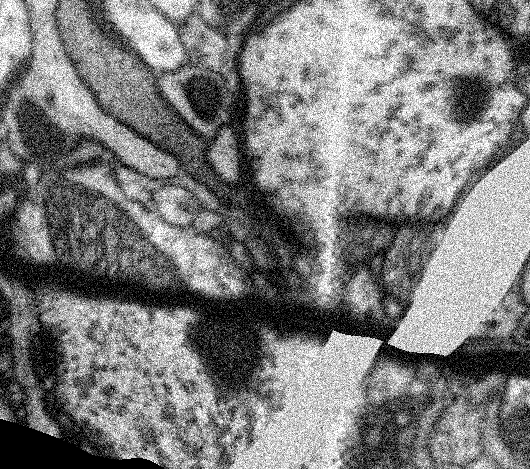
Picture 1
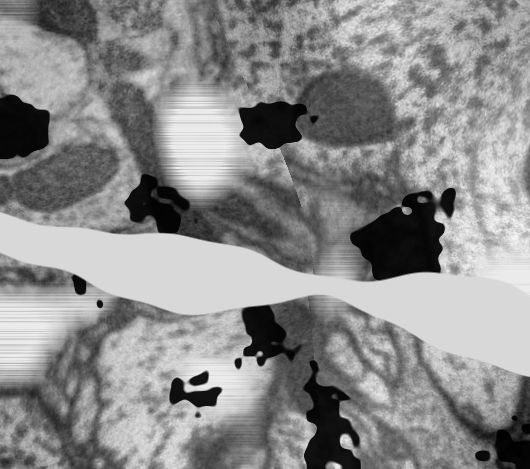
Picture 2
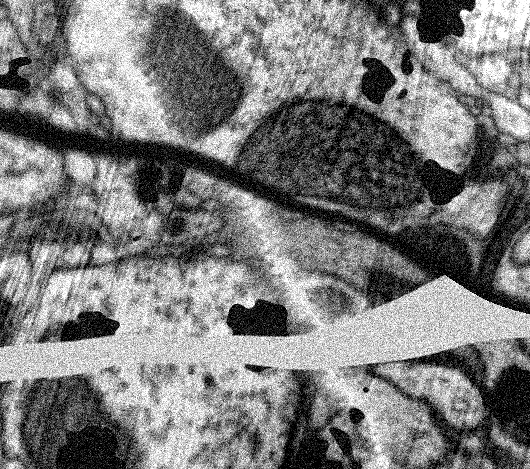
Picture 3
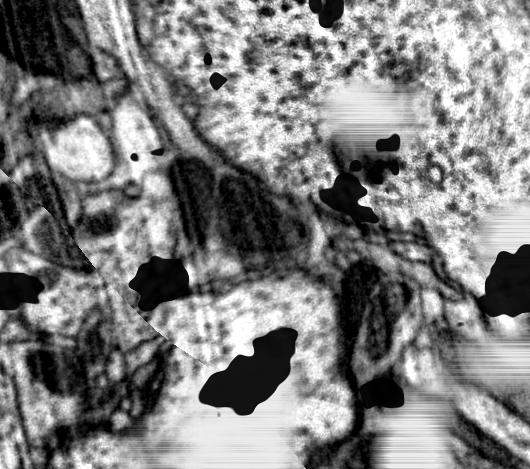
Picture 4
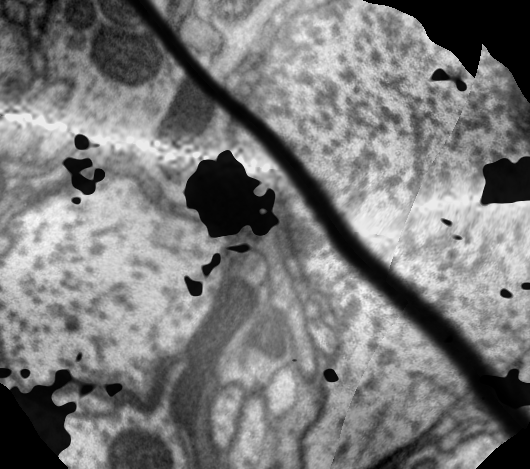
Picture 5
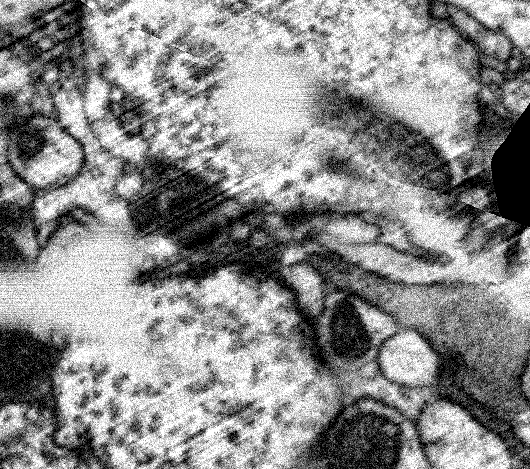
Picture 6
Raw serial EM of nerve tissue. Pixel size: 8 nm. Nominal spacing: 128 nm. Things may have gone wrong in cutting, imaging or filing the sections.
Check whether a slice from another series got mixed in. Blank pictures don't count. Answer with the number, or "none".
none

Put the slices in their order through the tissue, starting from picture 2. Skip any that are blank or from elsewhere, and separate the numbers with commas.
2, 5, 4, 6, 1, 3

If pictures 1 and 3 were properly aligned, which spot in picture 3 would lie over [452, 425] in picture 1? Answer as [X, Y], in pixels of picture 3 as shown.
[0, 69]

